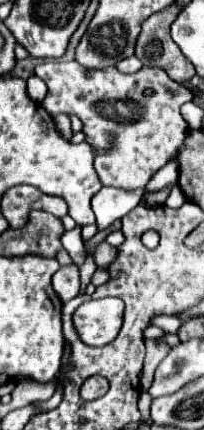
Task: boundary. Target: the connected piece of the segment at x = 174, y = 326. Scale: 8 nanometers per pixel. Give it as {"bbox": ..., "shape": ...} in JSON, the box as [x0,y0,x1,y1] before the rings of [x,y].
{"bbox":[150,314,182,332],"shape":[[[160,314],[160,316],[154,316],[154,318],[150,320],[150,324],[152,324],[152,326],[160,326],[160,328],[164,328],[164,330],[168,330],[168,332],[176,332],[176,330],[180,328],[182,320],[178,320],[176,316]]]}

